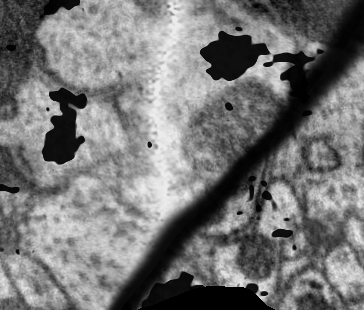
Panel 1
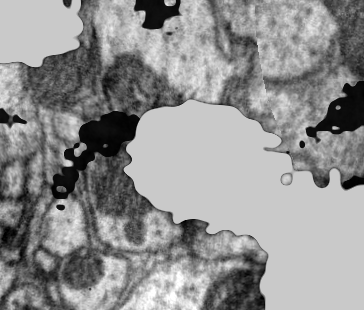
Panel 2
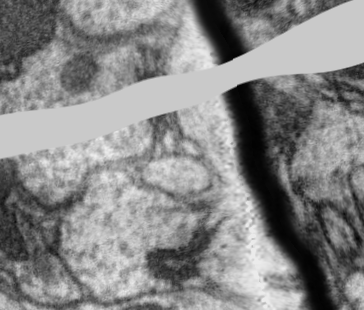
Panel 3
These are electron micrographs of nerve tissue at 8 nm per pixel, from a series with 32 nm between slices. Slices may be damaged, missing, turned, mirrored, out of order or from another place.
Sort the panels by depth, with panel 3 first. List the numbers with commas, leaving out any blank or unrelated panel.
3, 2, 1

